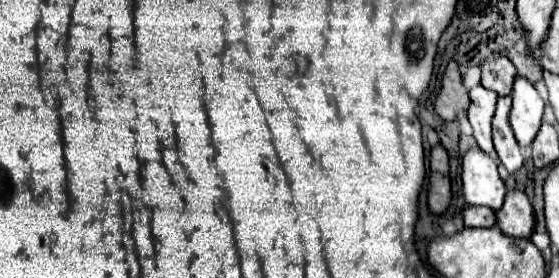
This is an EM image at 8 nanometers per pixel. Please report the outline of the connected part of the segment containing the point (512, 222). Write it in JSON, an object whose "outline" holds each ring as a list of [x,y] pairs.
{"outline":[[[507,192],[505,204],[497,210],[497,228],[513,238],[531,238],[535,228],[535,210],[525,192]]]}

